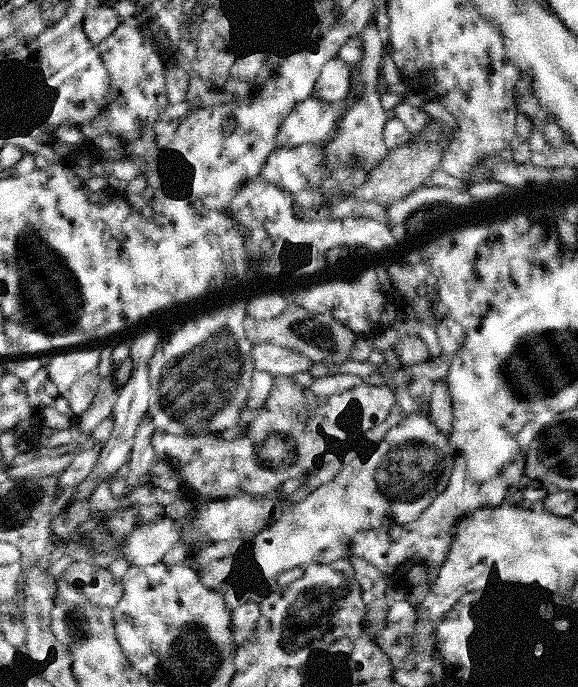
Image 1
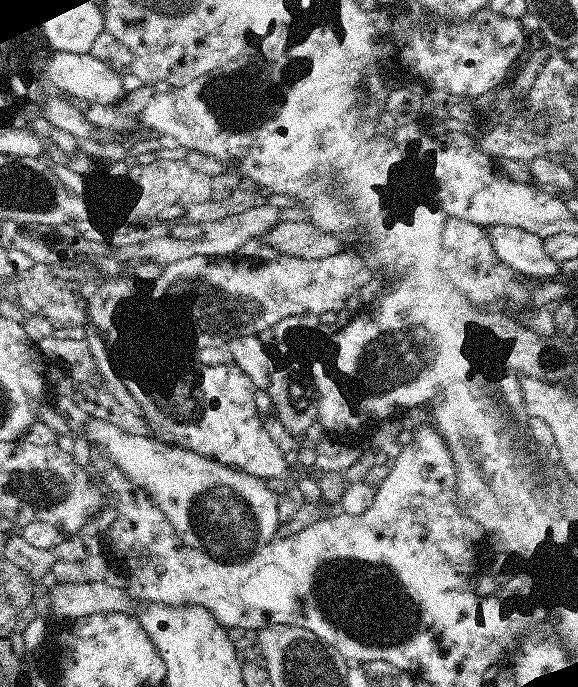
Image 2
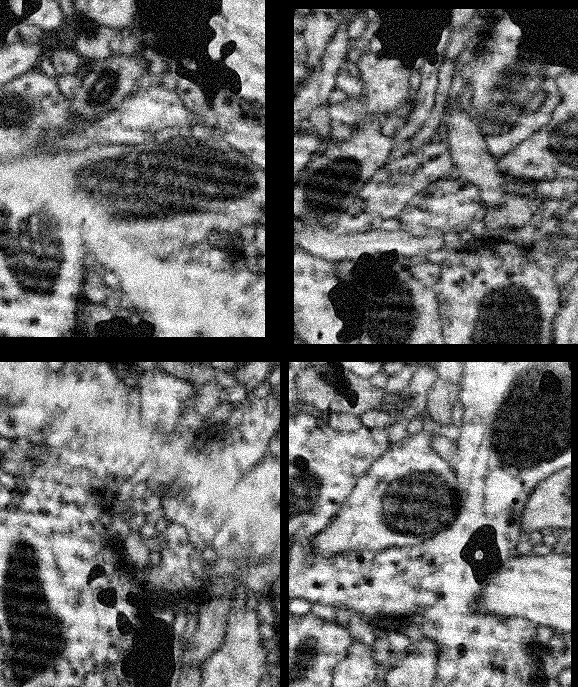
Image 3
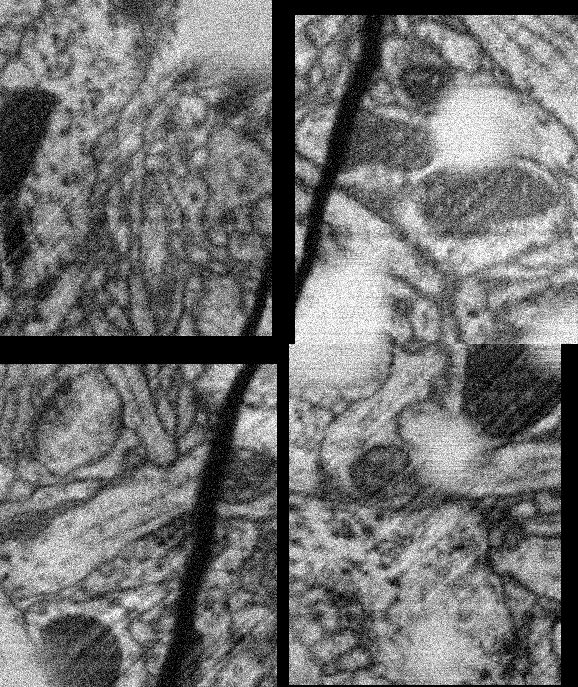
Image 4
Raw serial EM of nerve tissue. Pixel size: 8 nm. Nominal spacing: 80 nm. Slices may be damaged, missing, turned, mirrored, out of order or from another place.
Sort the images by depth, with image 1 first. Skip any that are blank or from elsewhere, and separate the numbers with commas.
1, 2, 3, 4

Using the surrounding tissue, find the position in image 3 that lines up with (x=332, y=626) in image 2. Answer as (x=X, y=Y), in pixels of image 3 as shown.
(x=558, y=453)

